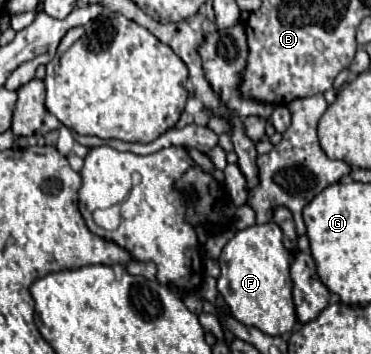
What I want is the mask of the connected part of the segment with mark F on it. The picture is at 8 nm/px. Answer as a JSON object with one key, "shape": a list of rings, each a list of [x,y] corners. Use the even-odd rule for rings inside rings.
{"shape":[[[253,225],[235,233],[219,257],[221,275],[217,279],[217,289],[237,321],[257,327],[267,335],[283,335],[293,331],[297,315],[291,297],[287,263],[291,263],[291,255],[283,245],[283,233],[279,225]]]}

